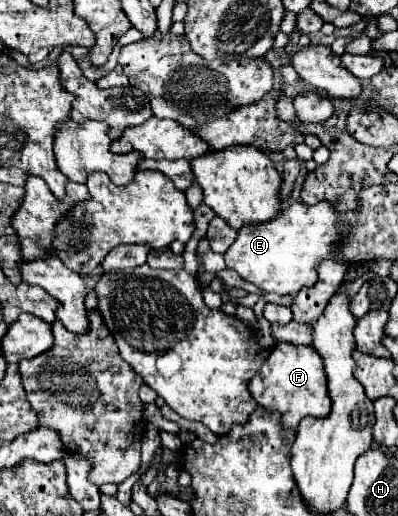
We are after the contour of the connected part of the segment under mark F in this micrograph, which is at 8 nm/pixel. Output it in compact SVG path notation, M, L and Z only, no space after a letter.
M286 341L276 343L262 369L250 381L252 397L264 409L276 409L282 413L282 425L296 429L306 415L326 417L330 413L330 395L326 389L326 373L322 357L310 345L290 345Z

